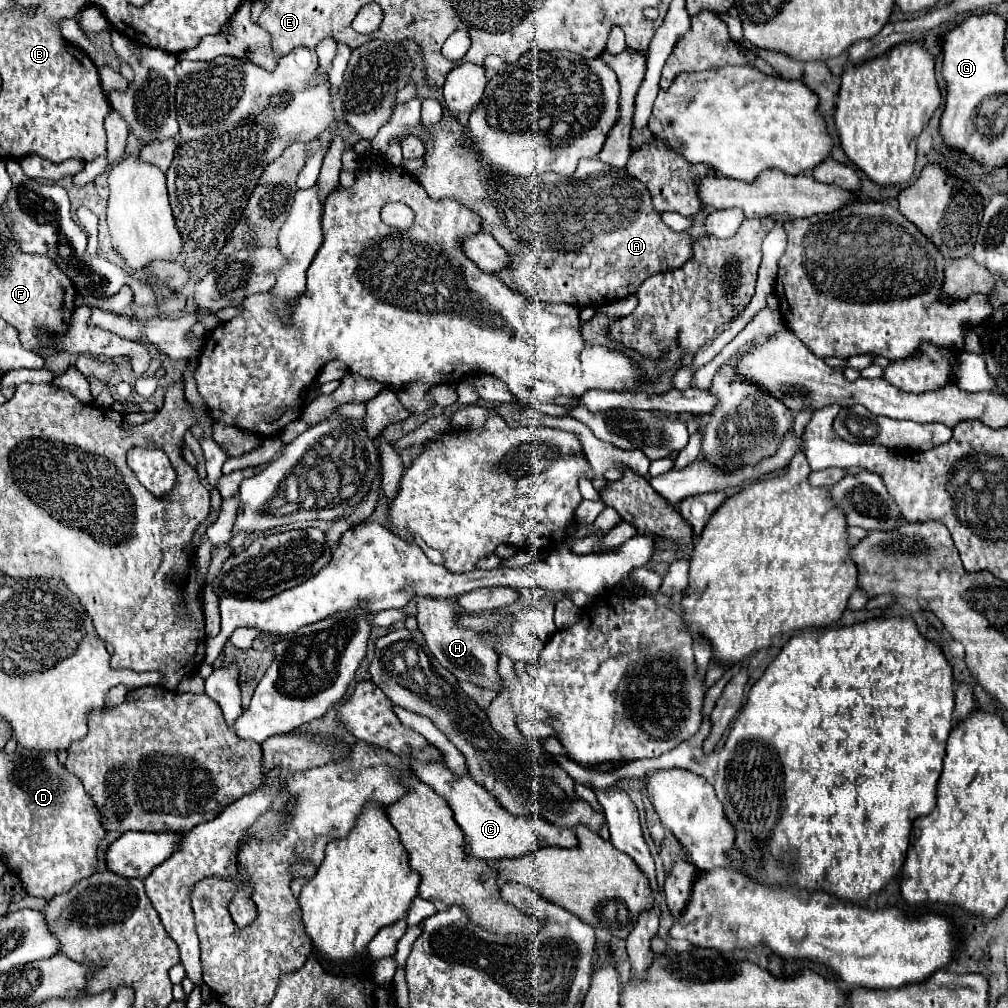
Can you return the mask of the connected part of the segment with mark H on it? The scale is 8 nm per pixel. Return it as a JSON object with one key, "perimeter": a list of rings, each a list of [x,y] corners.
{"perimeter":[[[417,596],[415,600],[417,600],[419,630],[425,636],[429,652],[439,660],[439,664],[447,668],[451,674],[455,674],[455,678],[459,680],[465,680],[483,688],[501,690],[501,678],[497,676],[497,660],[499,660],[497,652],[491,646],[483,644],[483,640],[475,630],[469,630],[457,624],[457,610],[449,602],[433,596]]]}

